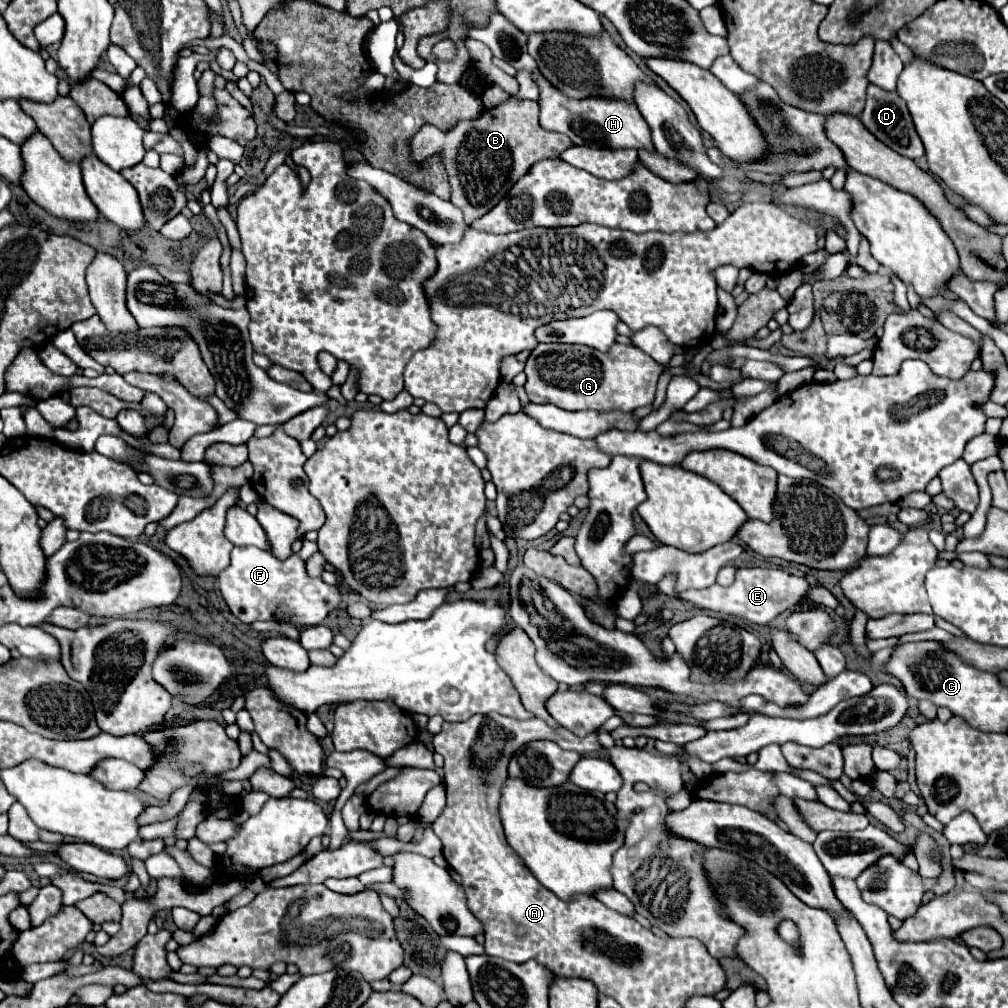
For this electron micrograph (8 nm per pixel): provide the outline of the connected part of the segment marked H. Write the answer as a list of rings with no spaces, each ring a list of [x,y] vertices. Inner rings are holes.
[[[541,73],[535,75],[541,97],[541,127],[547,131],[563,133],[567,135],[575,145],[583,147],[595,147],[595,149],[647,149],[655,151],[651,141],[651,131],[639,113],[639,109],[627,101],[613,101],[613,99],[567,99],[563,97],[547,79],[541,77]]]

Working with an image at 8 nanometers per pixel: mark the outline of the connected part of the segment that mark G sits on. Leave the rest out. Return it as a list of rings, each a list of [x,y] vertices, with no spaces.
[[[539,343],[529,359],[525,361],[525,375],[527,375],[527,383],[525,383],[525,391],[529,401],[533,403],[553,403],[561,409],[567,411],[587,411],[587,409],[595,409],[595,411],[623,411],[629,413],[637,407],[645,407],[651,405],[655,399],[655,387],[657,387],[657,379],[661,375],[663,367],[659,363],[655,363],[647,353],[639,351],[637,347],[629,347],[629,345],[613,345],[611,351],[601,353],[595,351],[591,347],[585,345],[565,345],[565,343]]]

